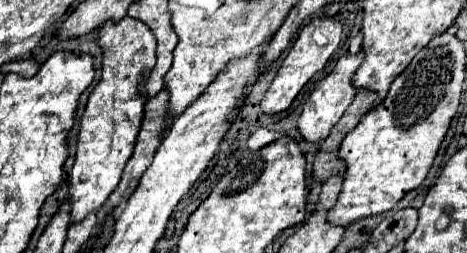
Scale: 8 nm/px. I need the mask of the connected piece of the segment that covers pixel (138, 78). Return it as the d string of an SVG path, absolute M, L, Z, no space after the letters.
M124 17L118 23L104 23L98 33L98 45L104 49L102 77L88 97L78 131L78 153L68 195L72 203L72 223L98 211L104 205L104 199L116 189L116 183L120 183L120 175L132 157L144 115L146 97L140 93L140 83L156 65L156 39L138 19Z

